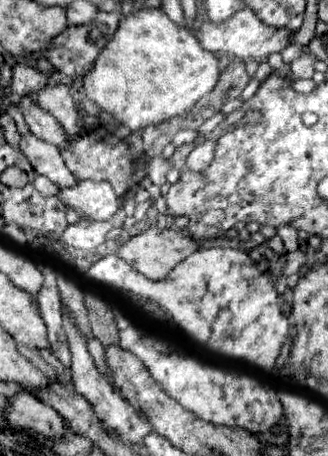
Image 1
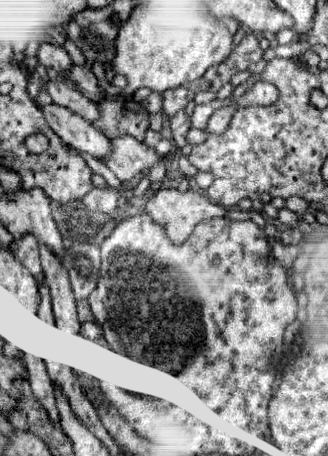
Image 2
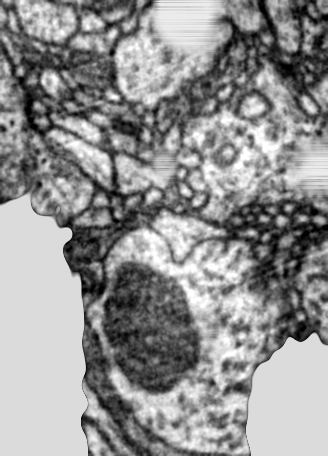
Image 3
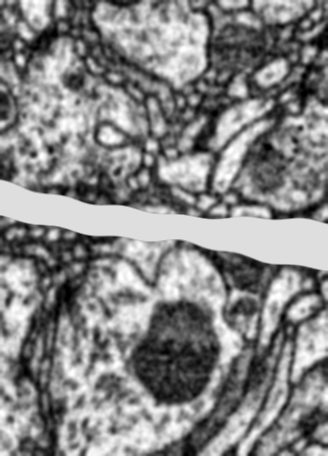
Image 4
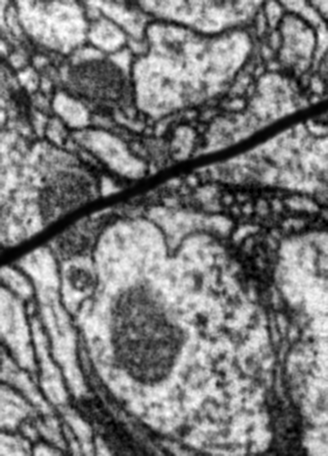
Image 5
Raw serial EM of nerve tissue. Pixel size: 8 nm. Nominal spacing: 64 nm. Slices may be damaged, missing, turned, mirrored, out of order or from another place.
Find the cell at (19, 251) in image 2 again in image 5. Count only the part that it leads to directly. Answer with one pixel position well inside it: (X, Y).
(7, 276)

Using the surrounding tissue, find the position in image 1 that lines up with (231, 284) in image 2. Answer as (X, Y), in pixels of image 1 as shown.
(214, 320)

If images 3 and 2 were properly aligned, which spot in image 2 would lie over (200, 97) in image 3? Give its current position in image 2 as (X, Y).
(208, 84)

